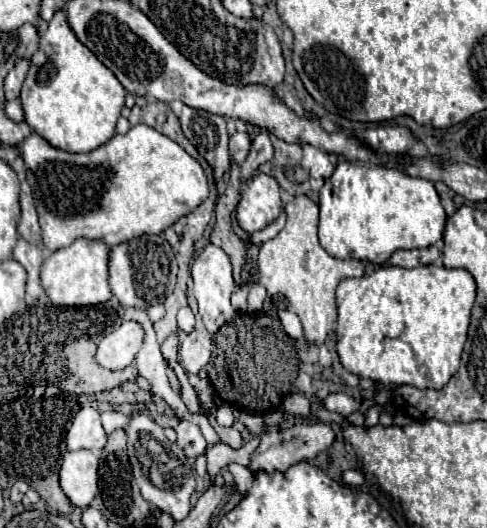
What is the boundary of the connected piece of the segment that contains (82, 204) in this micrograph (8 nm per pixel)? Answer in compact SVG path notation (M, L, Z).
M147 124L133 126L125 136L115 134L107 144L87 154L57 150L33 132L23 140L23 146L19 144L19 152L35 194L47 252L69 246L81 236L117 246L143 234L161 234L209 196L203 166L177 142Z

